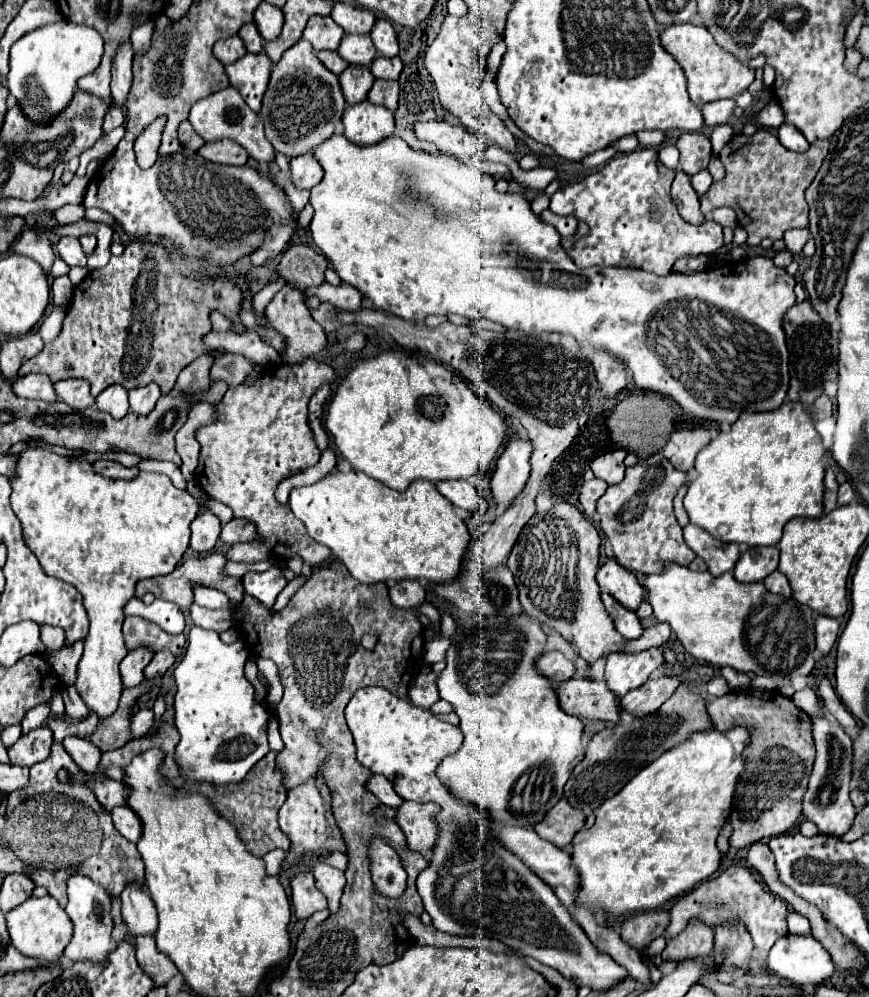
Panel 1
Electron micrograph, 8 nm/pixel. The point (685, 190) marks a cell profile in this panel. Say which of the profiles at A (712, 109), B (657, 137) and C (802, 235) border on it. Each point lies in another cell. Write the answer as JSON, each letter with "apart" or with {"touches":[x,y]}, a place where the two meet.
{"A":"apart","B":"apart","C":"apart"}

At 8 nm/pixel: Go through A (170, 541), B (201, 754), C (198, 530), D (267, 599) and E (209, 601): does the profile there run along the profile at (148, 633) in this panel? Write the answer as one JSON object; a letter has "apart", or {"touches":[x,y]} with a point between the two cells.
{"A":{"touches":[123,635]},"B":{"touches":[184,646]},"C":"apart","D":"apart","E":"apart"}

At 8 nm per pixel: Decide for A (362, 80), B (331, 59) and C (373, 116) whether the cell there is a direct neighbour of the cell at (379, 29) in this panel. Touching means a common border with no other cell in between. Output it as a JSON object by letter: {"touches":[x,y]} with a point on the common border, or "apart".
{"A":"apart","B":"apart","C":"apart"}

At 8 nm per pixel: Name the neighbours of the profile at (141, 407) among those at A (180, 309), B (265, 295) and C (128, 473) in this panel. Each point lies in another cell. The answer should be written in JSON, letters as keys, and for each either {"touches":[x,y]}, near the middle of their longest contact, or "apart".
{"A":{"touches":[148,384]},"B":"apart","C":"apart"}

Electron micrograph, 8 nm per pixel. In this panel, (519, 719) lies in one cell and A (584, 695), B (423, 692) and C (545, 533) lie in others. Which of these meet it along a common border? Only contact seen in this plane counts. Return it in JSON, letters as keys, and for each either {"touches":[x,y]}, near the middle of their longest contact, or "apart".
{"A":{"touches":[563,709]},"B":{"touches":[437,687]},"C":{"touches":[532,618]}}

